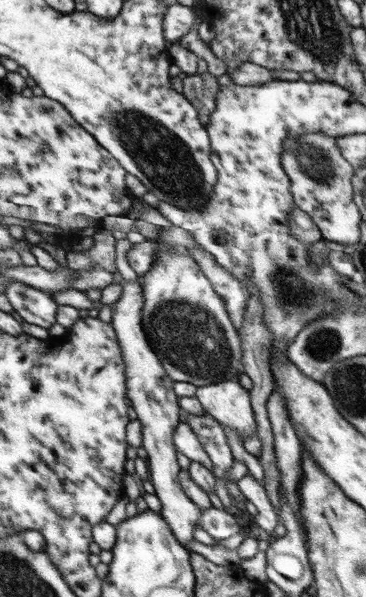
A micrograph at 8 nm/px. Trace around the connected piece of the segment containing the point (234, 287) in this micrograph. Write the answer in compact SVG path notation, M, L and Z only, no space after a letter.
M194 247L190 253L199 264L204 276L211 281L212 288L219 292L224 301L227 301L228 313L235 321L236 328L240 328L248 301L244 284L234 278L223 266L220 266L214 255L202 247Z

